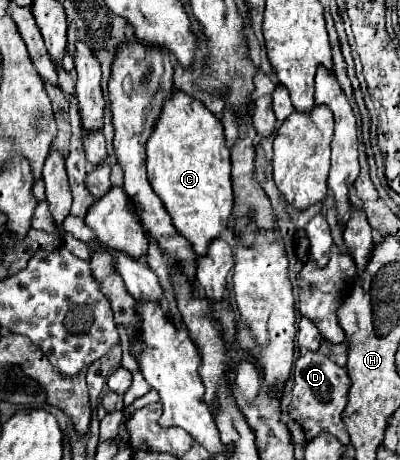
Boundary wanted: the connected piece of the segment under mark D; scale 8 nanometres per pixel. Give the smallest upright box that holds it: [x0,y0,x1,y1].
[286,352,350,444]

